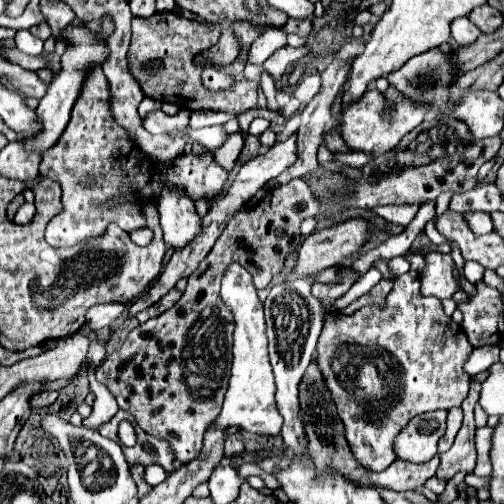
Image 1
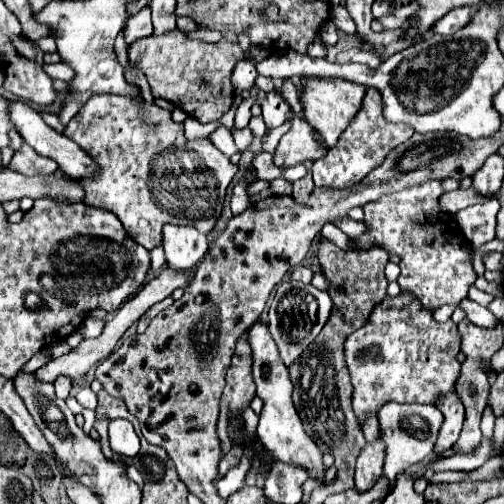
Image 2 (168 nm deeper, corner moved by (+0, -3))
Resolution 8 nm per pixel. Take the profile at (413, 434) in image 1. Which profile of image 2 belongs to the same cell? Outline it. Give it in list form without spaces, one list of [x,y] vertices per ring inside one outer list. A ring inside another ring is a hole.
[[[385,403],[379,411],[379,431],[381,439],[385,441],[387,447],[387,457],[385,457],[385,477],[390,481],[390,492],[394,489],[395,477],[413,465],[421,463],[425,457],[433,453],[433,443],[435,435],[439,431],[439,423],[443,423],[443,415],[439,415],[439,409],[435,405],[421,405],[421,403]]]

